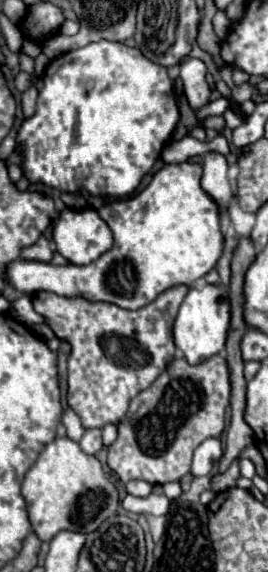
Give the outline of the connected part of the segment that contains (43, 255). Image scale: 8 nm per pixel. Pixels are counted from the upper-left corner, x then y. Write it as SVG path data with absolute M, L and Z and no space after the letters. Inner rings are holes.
M42 235L34 245L30 247L24 247L22 253L20 253L20 259L30 259L30 261L52 261L52 247L50 247L50 241Z

